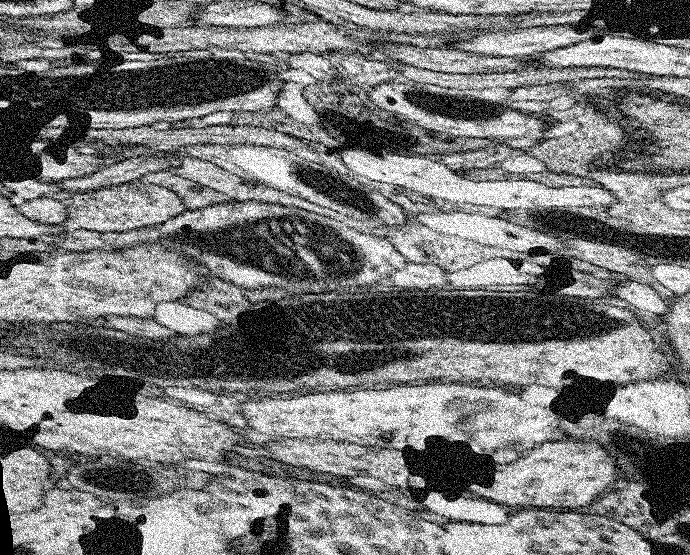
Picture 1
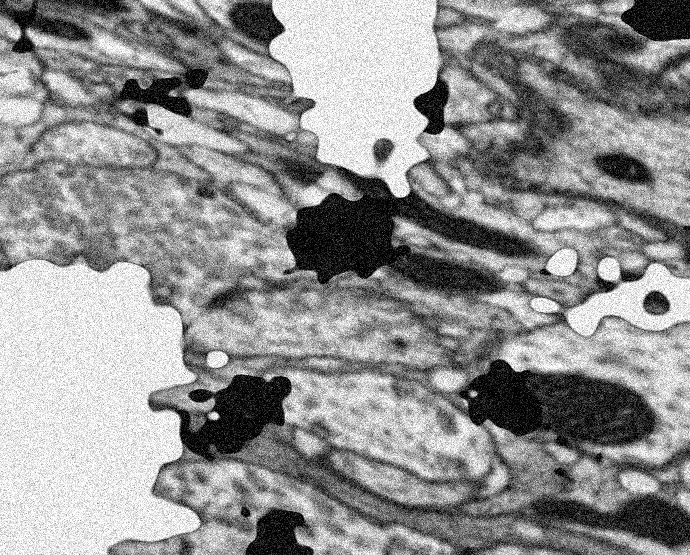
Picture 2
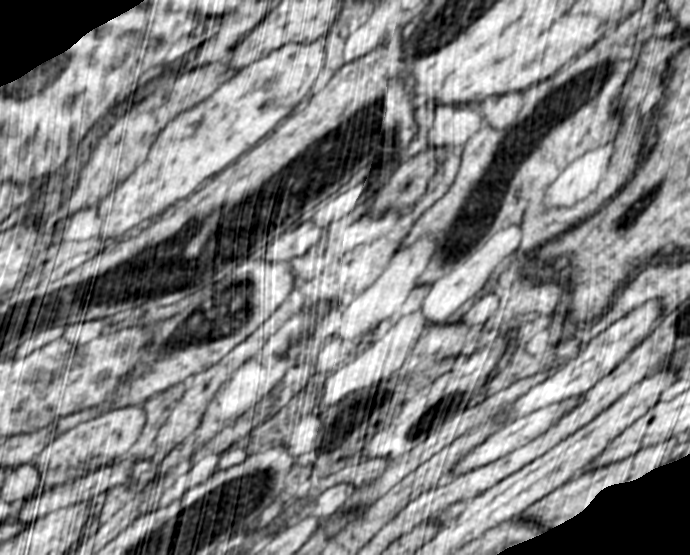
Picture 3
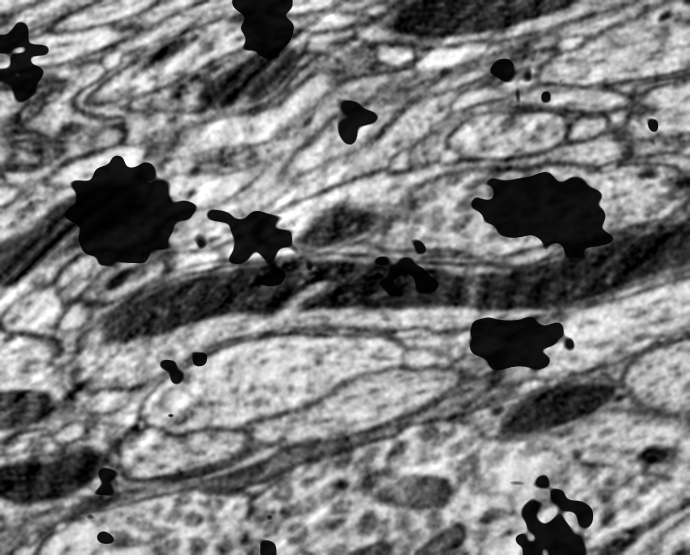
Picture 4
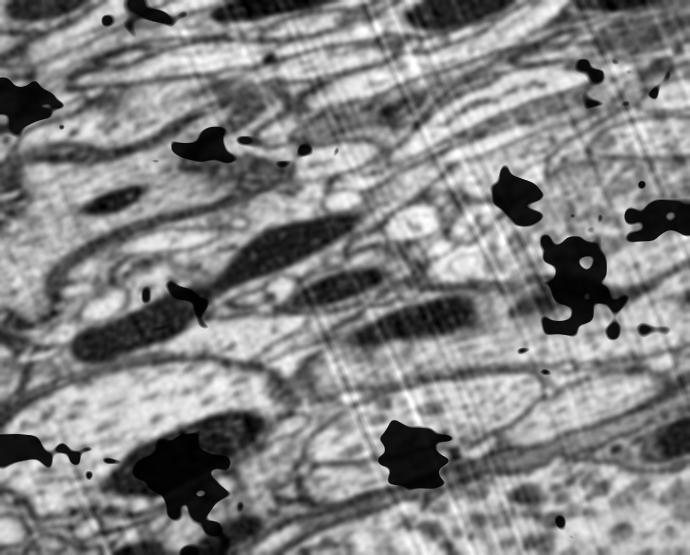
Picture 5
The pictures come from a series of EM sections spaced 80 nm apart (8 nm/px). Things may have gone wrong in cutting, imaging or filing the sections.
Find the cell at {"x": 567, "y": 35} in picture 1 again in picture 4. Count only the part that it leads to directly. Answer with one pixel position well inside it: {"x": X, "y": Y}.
{"x": 120, "y": 8}

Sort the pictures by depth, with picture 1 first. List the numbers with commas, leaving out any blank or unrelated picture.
1, 3, 4, 5, 2

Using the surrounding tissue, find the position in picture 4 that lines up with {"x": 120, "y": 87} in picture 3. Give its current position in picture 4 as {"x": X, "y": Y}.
{"x": 353, "y": 454}

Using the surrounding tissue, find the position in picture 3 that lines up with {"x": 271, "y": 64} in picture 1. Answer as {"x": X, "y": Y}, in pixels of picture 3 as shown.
{"x": 304, "y": 476}

